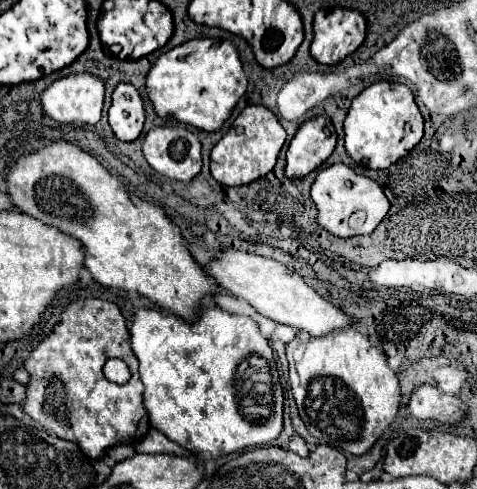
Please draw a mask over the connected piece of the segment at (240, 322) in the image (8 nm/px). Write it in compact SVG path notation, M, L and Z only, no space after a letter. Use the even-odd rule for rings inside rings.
M212 306L200 308L198 318L188 322L174 314L140 308L130 326L130 346L140 362L150 424L170 440L196 452L198 458L212 460L250 446L264 446L278 438L282 430L282 386L272 348L252 318Z

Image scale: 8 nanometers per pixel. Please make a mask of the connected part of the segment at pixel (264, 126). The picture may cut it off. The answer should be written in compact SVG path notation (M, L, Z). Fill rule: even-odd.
M246 106L242 114L234 120L234 126L212 148L210 172L214 180L224 186L250 184L266 176L276 166L276 160L284 142L286 142L286 130L282 128L274 112L270 112L266 106Z

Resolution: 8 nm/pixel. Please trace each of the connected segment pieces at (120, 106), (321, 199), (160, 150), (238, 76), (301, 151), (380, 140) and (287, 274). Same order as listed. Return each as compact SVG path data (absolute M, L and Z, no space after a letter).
M132 84L116 86L112 94L112 106L108 110L108 120L116 138L132 142L140 136L146 112L144 112L144 100L136 86Z
M336 162L320 170L312 184L312 200L318 208L318 224L330 234L340 238L350 238L358 234L372 234L374 228L384 220L390 210L390 202L384 196L378 182L368 176L354 172L350 166Z
M180 126L152 128L144 138L144 158L158 174L180 182L190 182L202 168L198 136Z
M196 38L162 54L152 66L146 86L158 116L170 116L200 130L216 132L230 118L236 102L244 96L248 78L238 48L230 40Z
M314 116L306 120L292 138L286 154L286 176L302 178L318 168L336 146L336 130L328 116Z
M374 82L354 100L344 120L346 150L358 162L372 170L384 170L406 156L424 134L424 118L416 106L414 94L406 84Z
M228 248L228 250L218 252L216 258L204 266L204 270L210 278L214 278L214 282L220 288L224 288L226 292L230 292L236 298L246 300L262 316L274 322L280 322L280 324L290 324L298 330L306 330L310 336L324 336L332 330L352 324L350 316L342 314L334 304L330 304L320 294L316 294L302 280L300 274L288 270L284 264L272 258Z

